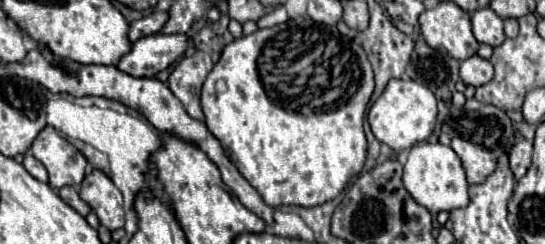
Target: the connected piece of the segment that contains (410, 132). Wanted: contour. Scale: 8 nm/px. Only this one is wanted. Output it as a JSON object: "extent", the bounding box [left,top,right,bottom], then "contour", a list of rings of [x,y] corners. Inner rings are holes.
{"extent":[367,80,437,152],"contour":[[[391,80],[367,114],[375,138],[397,152],[427,140],[435,128],[435,118],[437,100],[433,92],[429,92],[429,88],[425,88],[423,84],[417,84],[415,80]]]}

